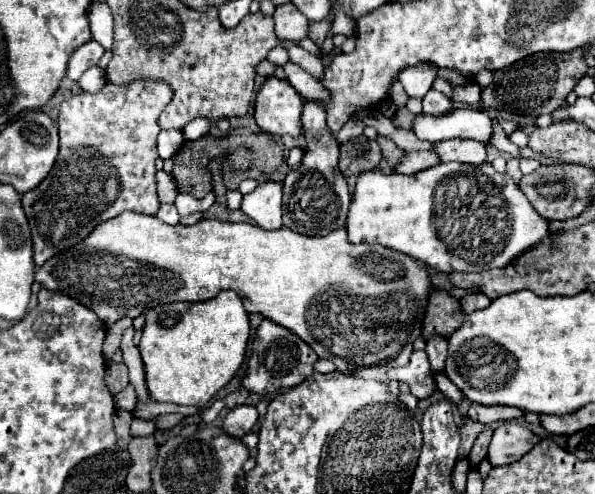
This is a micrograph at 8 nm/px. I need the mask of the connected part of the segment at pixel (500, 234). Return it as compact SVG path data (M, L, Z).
M456 162L438 164L412 176L394 172L382 174L374 170L360 174L345 227L350 242L368 242L398 250L444 274L470 274L504 268L508 262L514 262L516 256L524 254L524 250L530 250L536 242L542 242L548 236L548 220L532 208L528 198L508 174L494 172L490 164L468 166Z

